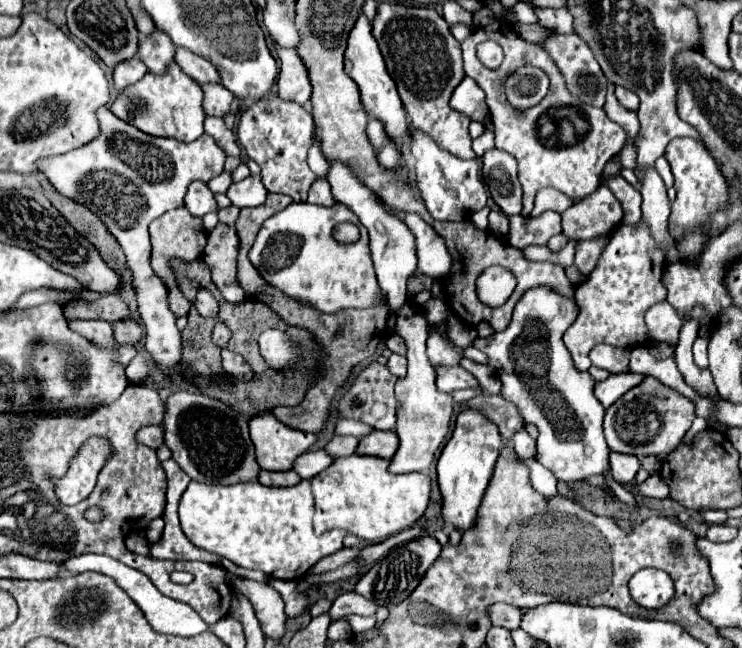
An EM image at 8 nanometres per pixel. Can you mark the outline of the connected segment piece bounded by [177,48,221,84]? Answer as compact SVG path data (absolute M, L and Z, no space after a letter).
M177 48L177 64L183 68L183 72L187 76L191 76L197 84L207 84L207 82L213 82L213 84L219 84L221 82L221 76L217 72L217 68L205 60L205 58L199 58L197 54L185 50L185 48Z

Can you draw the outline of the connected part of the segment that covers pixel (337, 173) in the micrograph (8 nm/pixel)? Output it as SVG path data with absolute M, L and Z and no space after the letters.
M339 160L329 162L329 172L325 174L325 180L331 186L333 198L339 204L345 204L347 208L351 208L357 218L361 220L361 224L369 230L369 240L371 240L371 254L373 254L373 262L375 262L375 274L379 280L381 290L385 292L385 298L389 302L389 306L393 308L393 312L407 300L407 280L413 276L413 272L417 270L417 248L415 248L415 236L413 232L407 228L407 224L393 216L391 212L385 210L383 200L365 184L361 184L361 180L357 180L355 172L341 164Z

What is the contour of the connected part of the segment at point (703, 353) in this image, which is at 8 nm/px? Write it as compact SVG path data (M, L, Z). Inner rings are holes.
M698 337L693 344L693 356L695 356L695 364L701 368L708 367L708 344L709 338Z

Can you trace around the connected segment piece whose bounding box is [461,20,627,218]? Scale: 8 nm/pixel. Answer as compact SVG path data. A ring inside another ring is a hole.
M497 20L481 30L475 30L469 38L463 40L461 48L463 48L465 74L473 78L487 94L489 114L495 124L495 146L499 150L509 152L519 162L519 182L523 188L521 216L531 218L533 198L537 190L545 186L557 188L559 192L567 194L575 202L581 202L587 194L593 194L601 186L601 172L607 160L625 146L625 138L627 138L625 130L619 124L611 122L603 108L587 106L577 96L573 96L567 90L565 78L555 66L553 58L543 48L519 38L517 32L505 22ZM485 40L493 40L505 50L505 60L497 72L487 70L475 58L475 46ZM527 64L543 68L551 78L551 86L549 86L549 94L545 96L545 100L541 100L541 104L527 110L517 110L509 104L507 96L503 94L503 84L505 78L513 74L513 70Z

